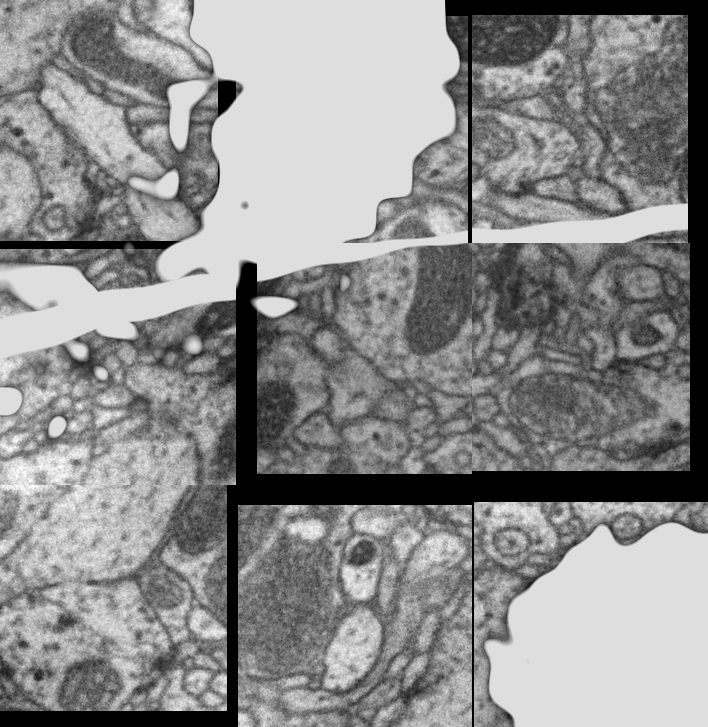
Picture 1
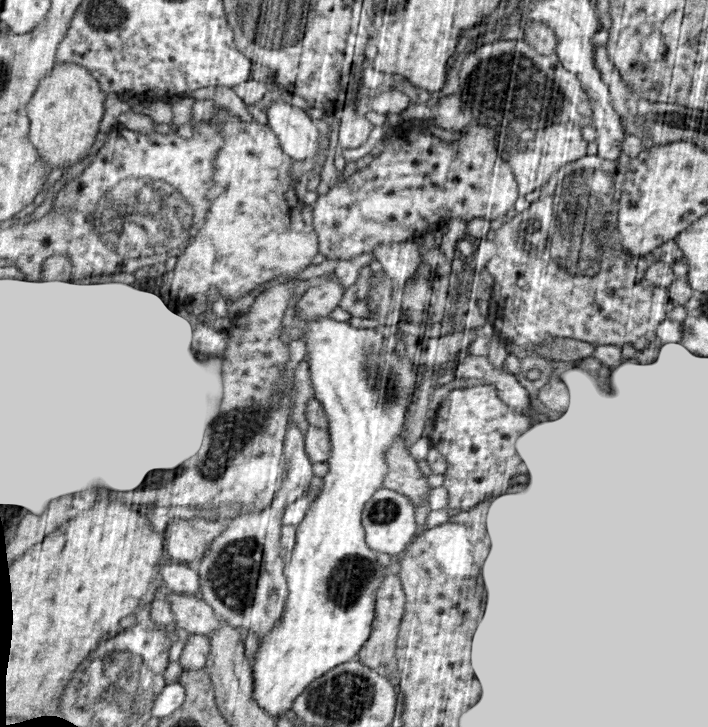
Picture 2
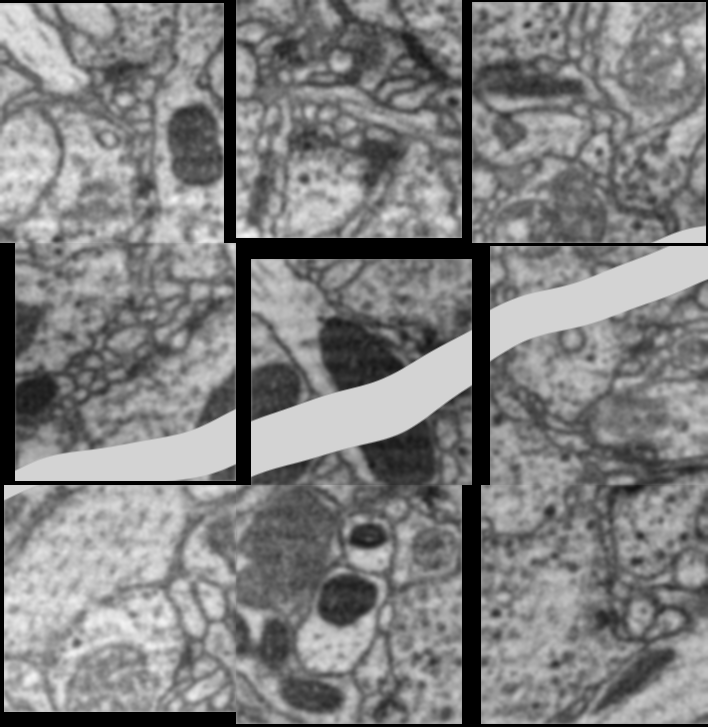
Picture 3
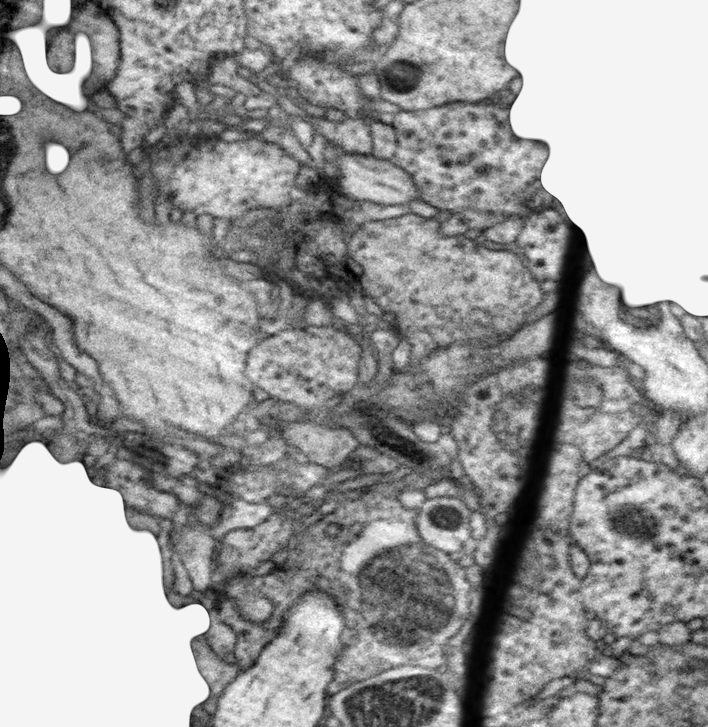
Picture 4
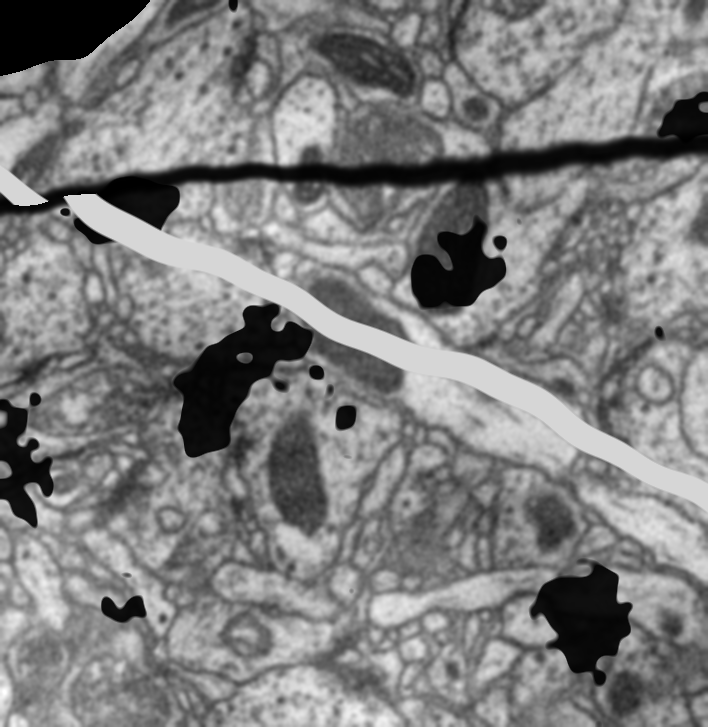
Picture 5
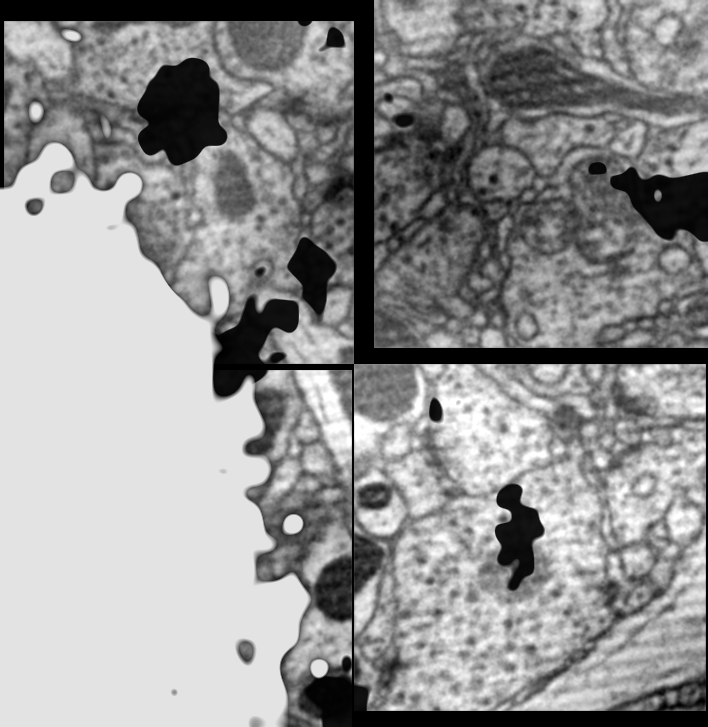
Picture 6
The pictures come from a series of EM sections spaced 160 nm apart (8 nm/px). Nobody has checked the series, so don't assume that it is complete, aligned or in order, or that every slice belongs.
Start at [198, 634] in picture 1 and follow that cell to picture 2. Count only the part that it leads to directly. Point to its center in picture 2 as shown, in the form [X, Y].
[182, 578]

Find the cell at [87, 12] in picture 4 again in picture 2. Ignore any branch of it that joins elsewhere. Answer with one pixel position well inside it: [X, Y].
[66, 114]

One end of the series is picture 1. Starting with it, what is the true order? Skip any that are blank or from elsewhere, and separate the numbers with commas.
1, 5, 3, 6, 2, 4

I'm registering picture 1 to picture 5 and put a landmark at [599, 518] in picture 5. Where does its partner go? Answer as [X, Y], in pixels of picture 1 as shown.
[134, 130]

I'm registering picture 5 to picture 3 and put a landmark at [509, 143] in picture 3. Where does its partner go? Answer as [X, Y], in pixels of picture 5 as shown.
[242, 619]

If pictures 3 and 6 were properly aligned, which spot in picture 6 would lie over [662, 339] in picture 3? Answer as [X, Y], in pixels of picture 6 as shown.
[658, 300]

